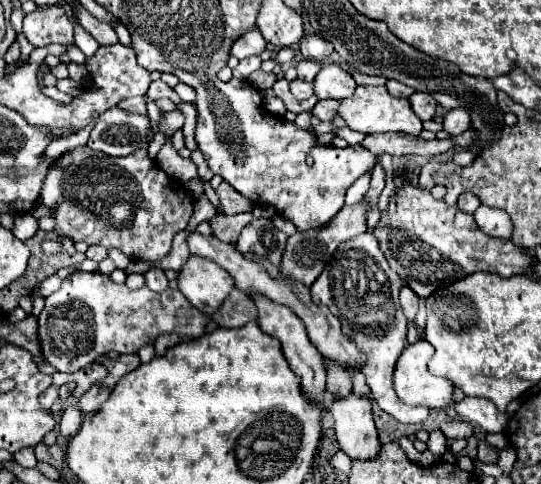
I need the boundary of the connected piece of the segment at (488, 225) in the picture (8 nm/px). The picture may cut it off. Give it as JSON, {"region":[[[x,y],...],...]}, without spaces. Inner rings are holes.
{"region":[[[481,204],[475,212],[473,218],[477,222],[477,226],[493,236],[493,238],[505,238],[511,240],[513,234],[513,226],[509,222],[509,214],[505,214],[505,210],[491,208],[485,204]]]}

